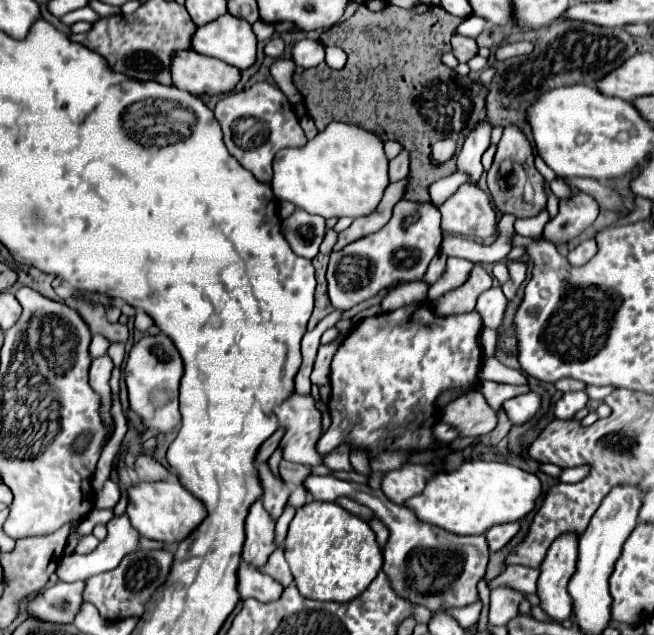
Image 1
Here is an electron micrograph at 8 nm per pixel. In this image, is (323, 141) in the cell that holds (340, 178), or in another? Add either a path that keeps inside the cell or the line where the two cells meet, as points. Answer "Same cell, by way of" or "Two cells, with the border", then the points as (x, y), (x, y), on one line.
Same cell, by way of (318, 165)

